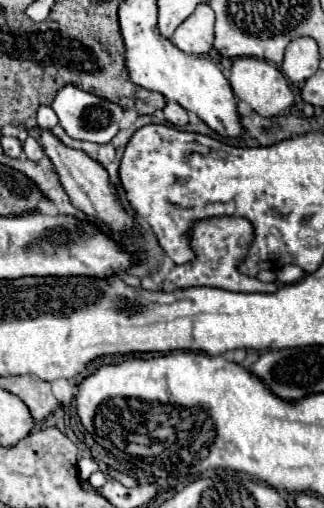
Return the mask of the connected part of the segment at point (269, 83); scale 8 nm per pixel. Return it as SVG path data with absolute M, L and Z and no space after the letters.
M236 57L230 69L230 85L232 91L238 99L246 101L256 113L260 113L262 117L274 117L274 115L282 115L286 113L292 103L294 103L294 95L286 83L286 77L268 61L256 59L256 57Z

